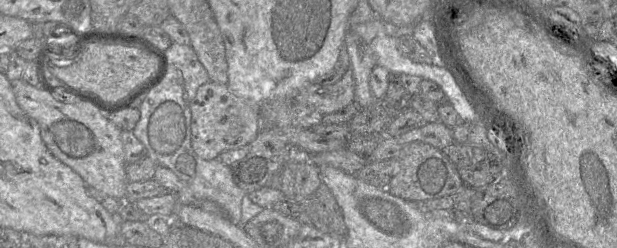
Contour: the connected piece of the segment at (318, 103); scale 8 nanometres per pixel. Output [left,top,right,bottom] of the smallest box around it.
[296,69,354,115]

